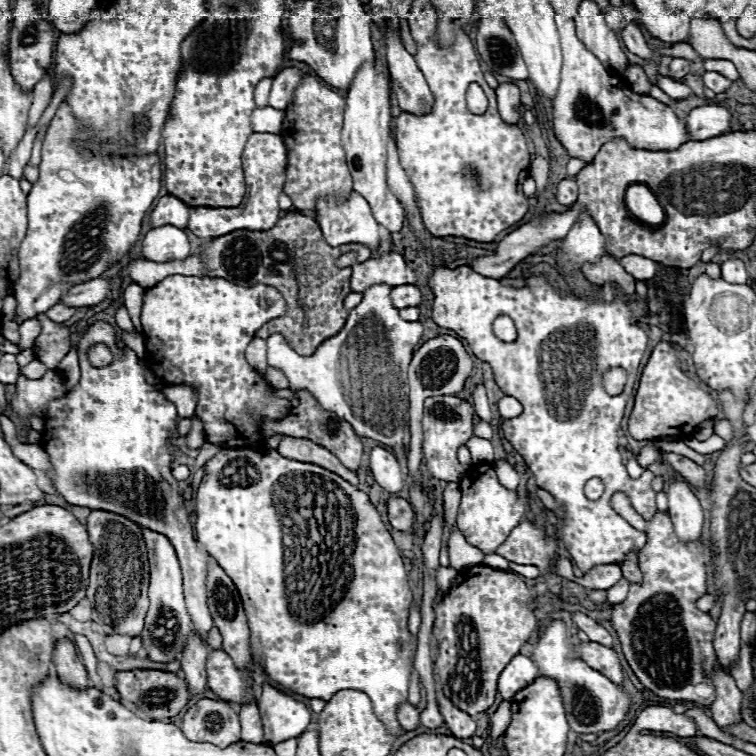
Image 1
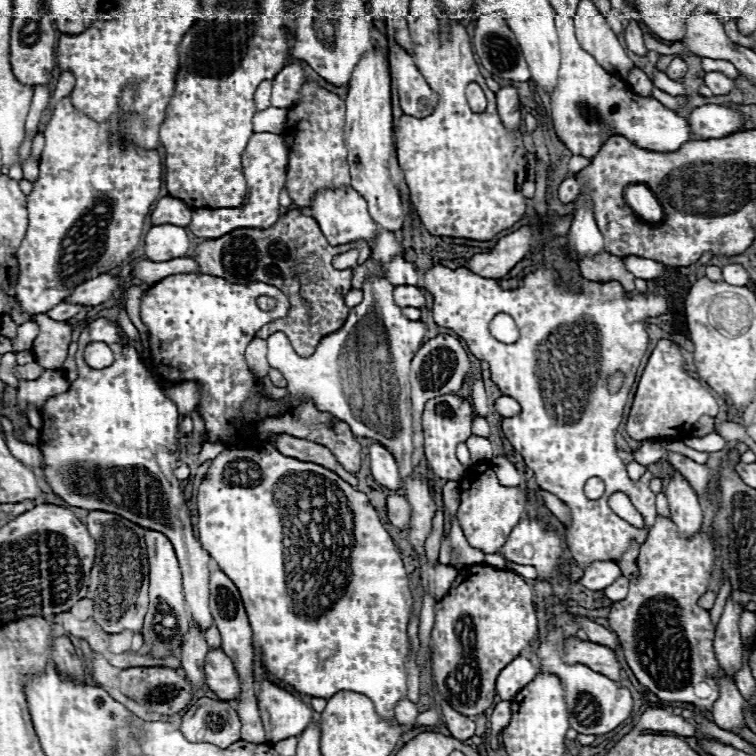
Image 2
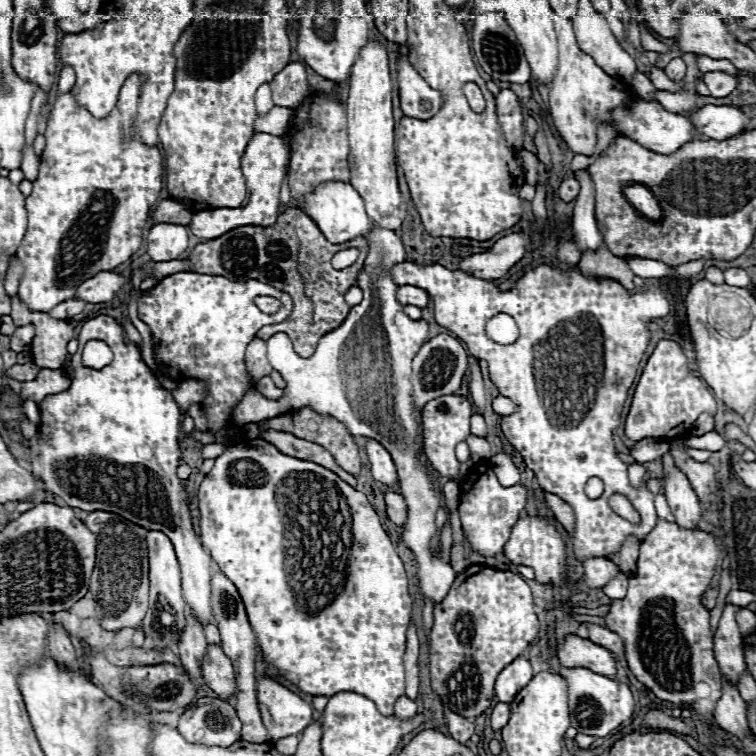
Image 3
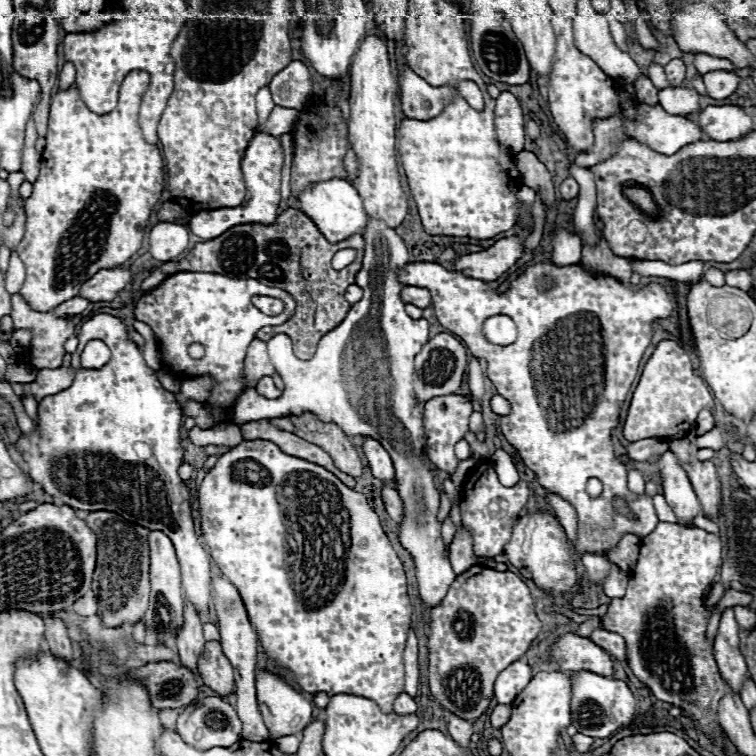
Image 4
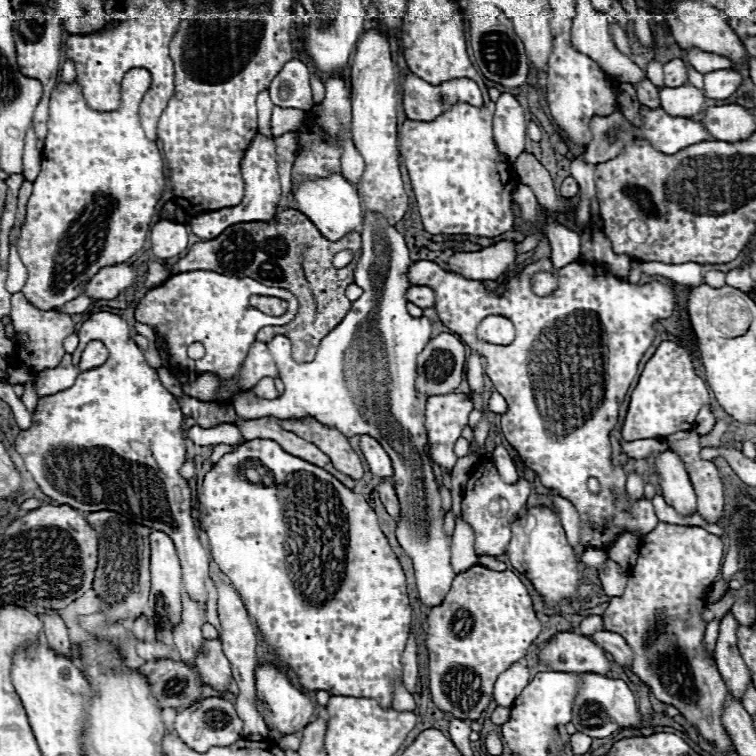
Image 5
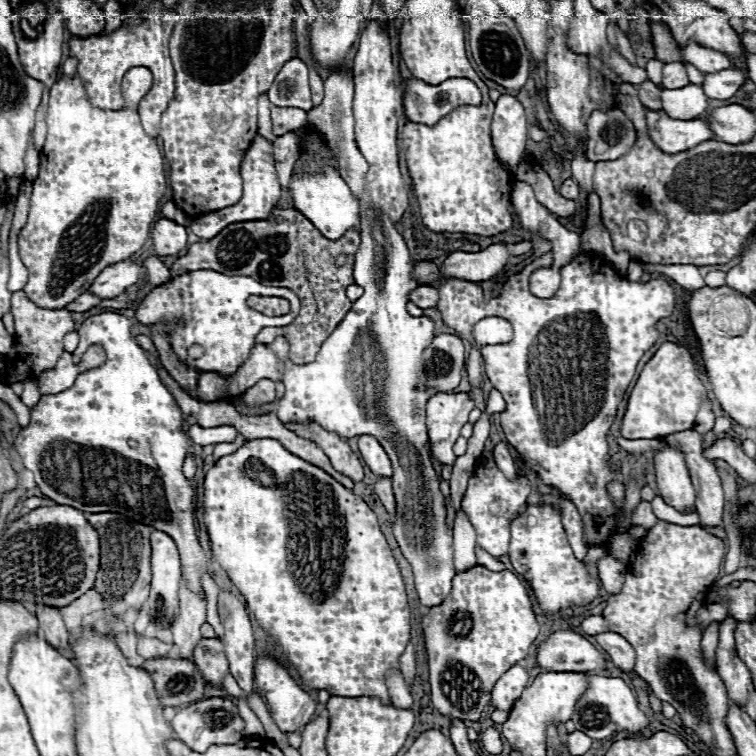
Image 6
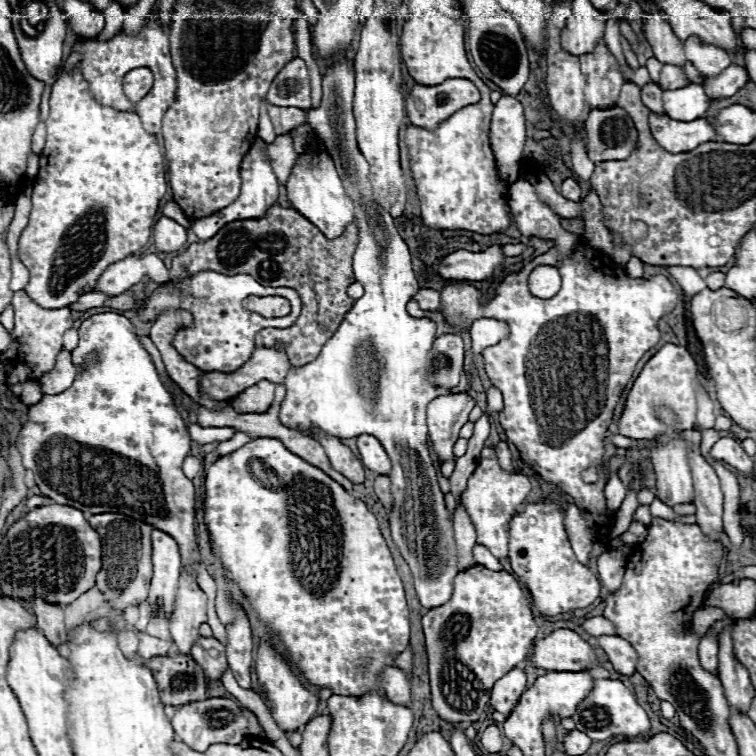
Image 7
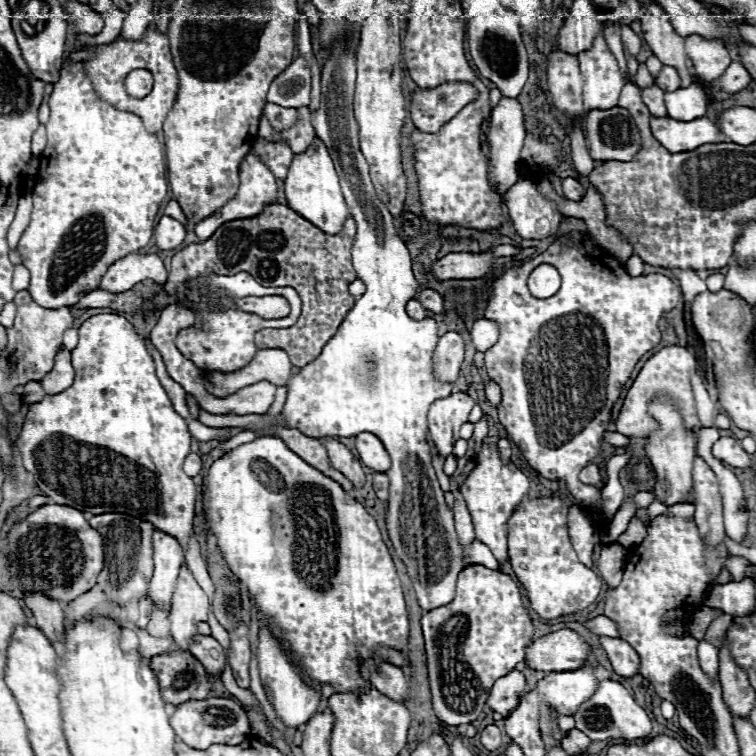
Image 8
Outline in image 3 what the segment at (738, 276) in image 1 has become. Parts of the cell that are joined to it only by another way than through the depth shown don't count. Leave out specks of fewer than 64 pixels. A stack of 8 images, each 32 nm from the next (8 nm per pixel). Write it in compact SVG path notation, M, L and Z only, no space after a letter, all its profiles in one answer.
M726 268L724 270L724 278L730 286L740 286L740 288L746 288L750 284L750 276L746 270L742 268Z

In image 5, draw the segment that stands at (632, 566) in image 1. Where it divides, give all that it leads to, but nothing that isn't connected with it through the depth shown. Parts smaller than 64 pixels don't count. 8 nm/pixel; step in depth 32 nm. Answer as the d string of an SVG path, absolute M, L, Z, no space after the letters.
M626 532L608 550L608 558L614 560L616 564L620 564L624 570L628 570L628 568L632 568L632 564L636 564L638 548L640 548L640 538L630 534L630 532Z

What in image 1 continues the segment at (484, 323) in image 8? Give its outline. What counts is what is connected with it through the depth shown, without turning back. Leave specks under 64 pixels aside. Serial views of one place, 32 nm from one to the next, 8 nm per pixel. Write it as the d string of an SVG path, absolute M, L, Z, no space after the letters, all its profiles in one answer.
M500 316L496 322L494 322L494 334L504 340L504 342L512 342L516 338L516 328L514 328L514 322L508 318L508 316Z

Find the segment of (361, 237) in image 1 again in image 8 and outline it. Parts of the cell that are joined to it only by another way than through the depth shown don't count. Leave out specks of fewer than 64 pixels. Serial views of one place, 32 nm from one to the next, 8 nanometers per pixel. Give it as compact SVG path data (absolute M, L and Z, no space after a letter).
M314 138L314 142L308 146L308 150L304 154L296 154L296 158L292 160L288 176L284 180L284 192L286 192L288 204L294 212L304 216L308 222L312 222L314 226L318 226L322 232L326 232L330 236L336 236L340 232L340 228L344 226L344 222L348 218L352 218L350 206L346 204L342 188L340 188L338 174L334 170L334 164L332 164L324 144L318 138Z

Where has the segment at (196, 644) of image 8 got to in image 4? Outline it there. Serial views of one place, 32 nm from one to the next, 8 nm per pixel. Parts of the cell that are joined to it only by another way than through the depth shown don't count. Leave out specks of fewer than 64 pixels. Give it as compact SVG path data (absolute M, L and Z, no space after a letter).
M206 642L204 654L198 660L198 672L206 686L210 686L220 696L234 692L234 674L230 660L222 654L220 642Z

